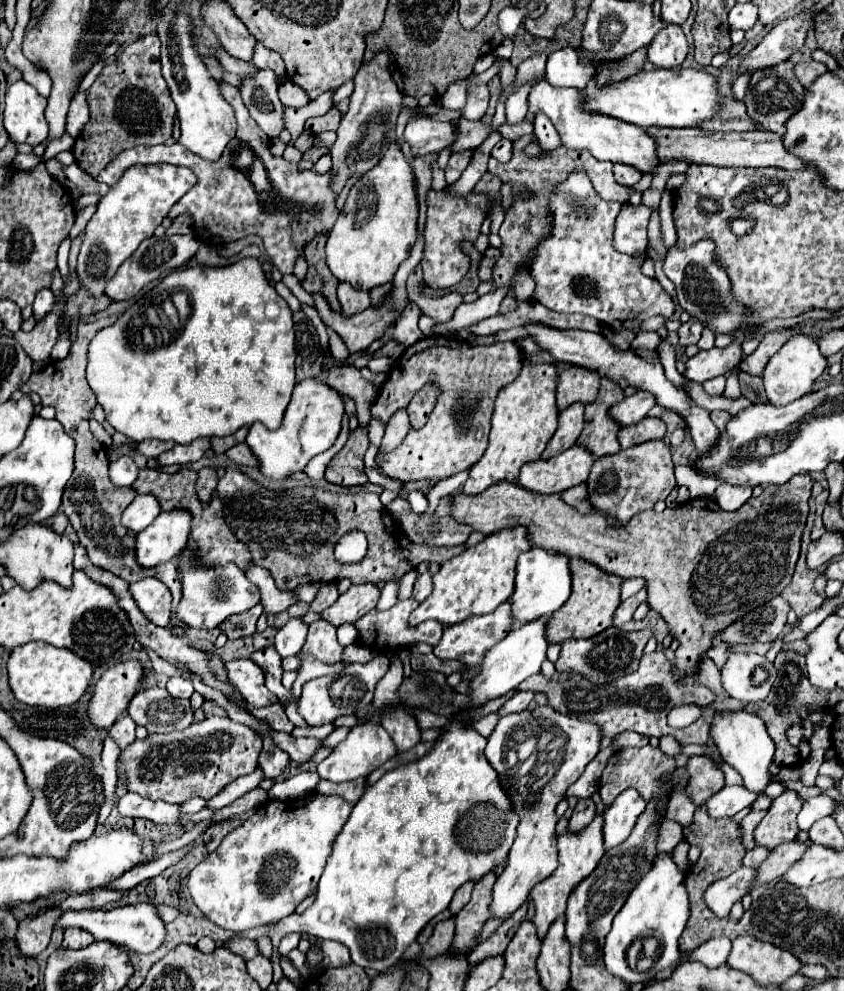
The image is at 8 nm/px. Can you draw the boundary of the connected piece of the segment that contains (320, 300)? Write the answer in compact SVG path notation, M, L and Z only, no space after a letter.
M320 293L314 295L314 299L322 321L344 339L350 353L358 353L370 347L376 339L382 339L384 329L394 327L402 317L402 313L394 309L392 293L388 293L388 297L380 305L370 305L366 311L348 319L344 319L340 313L334 313Z

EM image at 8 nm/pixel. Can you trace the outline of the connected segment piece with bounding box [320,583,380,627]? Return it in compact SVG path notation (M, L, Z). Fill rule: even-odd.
M352 585L344 595L336 599L334 605L320 613L320 619L332 623L334 627L340 627L344 623L354 625L358 617L376 607L378 597L380 589L376 585Z

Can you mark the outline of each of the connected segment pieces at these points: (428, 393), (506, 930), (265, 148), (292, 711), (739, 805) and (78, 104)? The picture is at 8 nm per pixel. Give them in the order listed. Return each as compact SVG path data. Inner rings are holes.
M426 385L422 387L410 401L408 405L408 417L410 417L410 425L414 429L422 427L428 419L428 415L432 413L434 409L434 403L436 403L436 397L438 397L438 389L434 385Z
M524 903L498 931L494 931L486 941L482 941L482 943L474 949L474 953L470 953L470 957L468 957L468 971L472 971L474 965L480 963L480 961L504 953L506 945L510 943L510 939L512 939L514 933L518 931L520 923L526 919L526 911L528 911L528 905Z
M228 83L220 85L222 97L232 105L234 115L236 115L236 137L228 143L226 151L222 157L214 163L200 159L198 155L186 151L180 143L174 143L172 147L158 145L158 147L134 147L130 151L122 151L120 157L116 157L110 165L108 171L102 171L96 181L114 185L122 173L136 165L136 163L172 163L172 165L184 165L192 169L198 175L198 185L190 189L170 211L170 219L190 213L194 219L196 229L196 239L200 243L230 243L238 241L246 235L260 235L266 247L266 253L270 255L272 263L282 271L282 273L292 273L296 259L302 255L304 247L318 237L320 233L330 233L334 227L334 221L338 219L338 209L336 209L336 193L330 189L332 183L332 173L316 173L316 171L304 171L296 163L288 163L286 159L276 159L270 153L270 141L266 133L256 125L256 121L250 117L240 91ZM240 145L246 145L252 149L256 157L262 159L266 167L266 175L272 183L272 193L258 193L250 179L240 171L234 171L234 149Z
M297 702L286 704L284 705L284 708L289 720L294 724L295 727L308 727L306 721L304 721L297 711Z
M724 787L716 795L712 795L704 805L710 813L710 817L734 817L744 807L752 805L758 795L750 793L744 787Z
M76 93L70 103L70 113L66 117L66 133L72 135L74 139L82 131L82 127L88 121L88 103L86 103L86 93Z

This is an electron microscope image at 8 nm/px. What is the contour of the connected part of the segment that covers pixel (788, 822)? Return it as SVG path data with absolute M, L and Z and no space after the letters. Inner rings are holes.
M784 791L780 797L772 801L770 811L760 821L760 825L754 831L756 845L774 849L780 843L794 841L798 835L798 823L796 815L802 809L802 799L796 791Z

